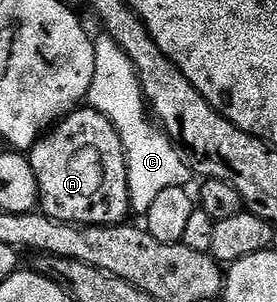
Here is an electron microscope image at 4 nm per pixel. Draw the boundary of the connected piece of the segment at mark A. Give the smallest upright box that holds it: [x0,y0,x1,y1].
[29,111,132,227]

